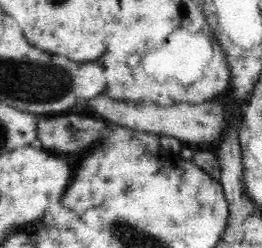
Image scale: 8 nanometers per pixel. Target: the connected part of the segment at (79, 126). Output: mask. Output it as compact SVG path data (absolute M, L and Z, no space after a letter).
M65 112L56 118L42 118L37 138L55 153L84 152L94 146L107 130L107 121L88 112Z

